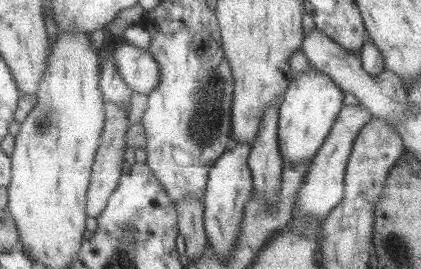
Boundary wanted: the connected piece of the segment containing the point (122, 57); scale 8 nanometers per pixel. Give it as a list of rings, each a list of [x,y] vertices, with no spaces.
[[[123,40],[112,54],[114,65],[124,83],[136,93],[148,95],[158,85],[158,64],[147,50],[128,45]]]

